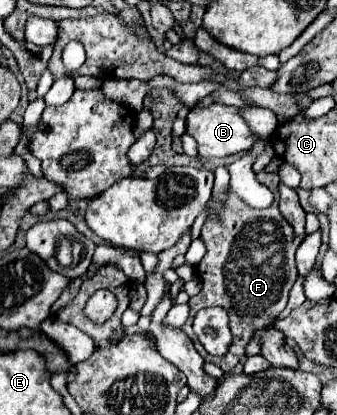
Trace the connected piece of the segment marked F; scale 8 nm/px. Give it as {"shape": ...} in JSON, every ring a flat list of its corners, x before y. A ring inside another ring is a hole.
{"shape":[[234,193,228,195,226,207,220,213,220,219,206,221,202,227,202,241,206,243,206,255,198,265,198,275,202,279,202,291,188,301,190,305,190,317,184,323,182,331,194,341,198,353,210,361,222,367,224,373,230,373,240,359,246,353,246,345,252,339,256,329,262,329,264,325,270,325,286,307,288,293,296,281,296,261,294,253,302,239,296,239,292,233,292,227,278,211,278,201,268,209,252,209,242,199,238,199],[206,307,224,307,230,315,230,329,234,335,234,343,226,357,212,359,198,341,192,331,194,315,200,309]]}

